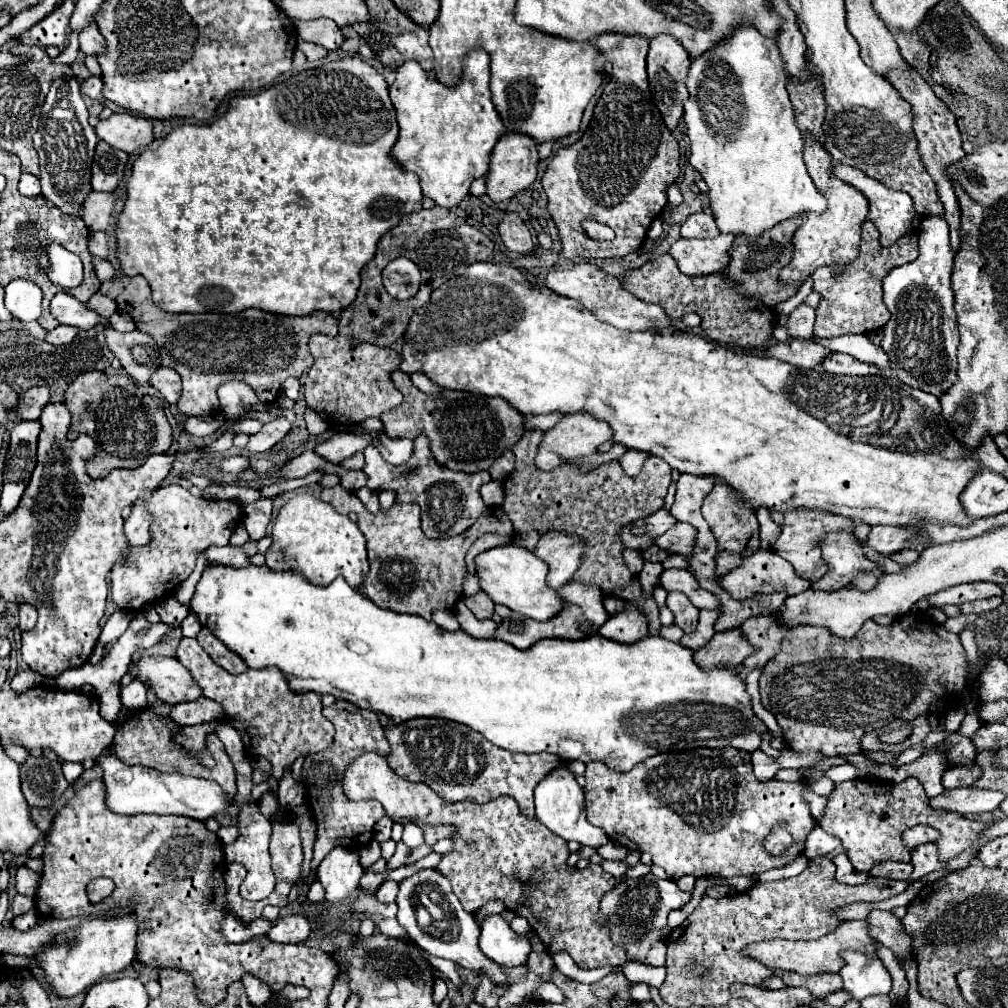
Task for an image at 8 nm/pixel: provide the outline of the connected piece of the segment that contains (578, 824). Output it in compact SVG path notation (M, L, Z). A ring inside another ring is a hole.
M560 765L558 769L554 769L554 773L550 773L540 781L540 785L534 789L534 801L536 801L536 819L564 841L578 841L580 845L590 845L594 849L608 843L606 833L586 821L584 793L566 765Z

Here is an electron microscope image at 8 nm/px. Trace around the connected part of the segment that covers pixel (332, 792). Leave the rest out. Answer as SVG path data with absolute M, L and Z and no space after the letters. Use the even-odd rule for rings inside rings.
M336 701L330 707L324 707L324 717L334 723L336 735L332 745L316 755L308 755L302 767L302 781L308 785L312 799L308 799L308 805L314 813L318 833L316 833L316 845L314 845L314 857L312 857L312 869L318 867L318 863L328 855L328 851L336 845L342 845L352 851L360 851L366 843L372 841L372 827L376 821L384 817L384 809L378 801L350 801L342 793L342 771L346 763L350 763L350 753L366 753L376 751L386 757L390 751L388 741L384 737L384 729L376 717L374 711L364 711L358 705L350 701Z

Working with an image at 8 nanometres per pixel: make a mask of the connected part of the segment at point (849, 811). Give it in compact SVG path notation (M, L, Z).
M908 777L898 785L890 785L882 779L852 779L846 783L838 783L834 793L828 797L824 817L818 825L826 833L840 839L856 871L868 873L874 865L884 861L908 861L910 853L902 845L902 833L920 823L932 825L942 833L942 837L938 839L942 861L948 861L950 857L972 847L978 833L990 825L958 817L958 813L944 813L934 809L922 789L922 783L916 777Z

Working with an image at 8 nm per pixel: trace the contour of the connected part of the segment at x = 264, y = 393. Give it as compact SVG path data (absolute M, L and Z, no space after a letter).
M142 275L132 277L132 283L118 295L118 309L130 313L136 329L148 333L160 349L162 365L174 369L182 377L182 397L178 409L186 415L218 413L216 387L240 379L248 383L262 403L272 403L284 379L300 377L312 363L308 351L310 333L338 333L338 319L324 311L314 311L306 317L274 315L258 309L242 313L166 313L152 303L150 285Z

